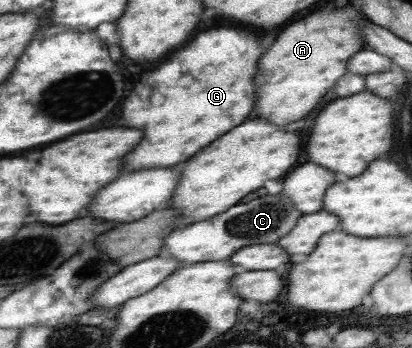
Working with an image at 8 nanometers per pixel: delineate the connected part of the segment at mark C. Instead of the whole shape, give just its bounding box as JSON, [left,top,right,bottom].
[163,194,303,264]

